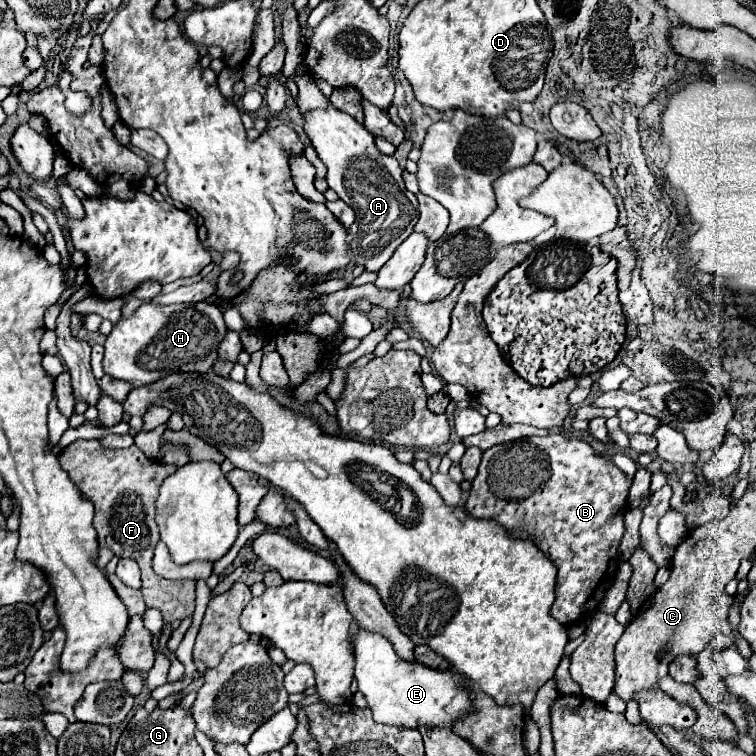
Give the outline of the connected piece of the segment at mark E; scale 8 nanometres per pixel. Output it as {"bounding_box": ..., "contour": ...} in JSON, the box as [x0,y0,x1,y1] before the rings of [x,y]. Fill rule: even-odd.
{"bounding_box":[350,624,472,728],"contour":[[[352,624],[350,640],[354,646],[354,678],[358,690],[366,696],[374,720],[406,728],[420,726],[452,726],[460,716],[472,712],[468,694],[464,692],[464,676],[452,670],[434,670],[424,664],[410,664],[396,656],[392,644],[380,634],[368,634],[362,642],[362,628]]]}

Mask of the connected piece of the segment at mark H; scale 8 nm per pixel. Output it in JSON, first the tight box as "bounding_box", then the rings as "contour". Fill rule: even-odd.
{"bounding_box":[104,302,226,384],"contour":[[[144,302],[130,318],[120,318],[112,332],[104,342],[104,372],[112,378],[126,380],[126,382],[140,382],[150,384],[166,374],[172,372],[208,372],[218,358],[218,344],[226,336],[226,324],[222,312],[212,302],[198,302],[198,304],[172,304],[172,306],[158,306],[154,302]]]}

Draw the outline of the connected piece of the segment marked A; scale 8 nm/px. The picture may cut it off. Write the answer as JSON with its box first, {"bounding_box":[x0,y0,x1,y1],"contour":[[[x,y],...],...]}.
{"bounding_box":[302,106,418,272],"contour":[[[328,106],[304,112],[302,118],[308,142],[328,168],[328,186],[356,212],[356,222],[350,226],[350,256],[368,272],[378,272],[382,264],[392,258],[400,242],[414,232],[414,224],[418,222],[418,200],[406,190],[402,168],[396,158],[384,156],[376,148],[374,136],[352,116]]]}

